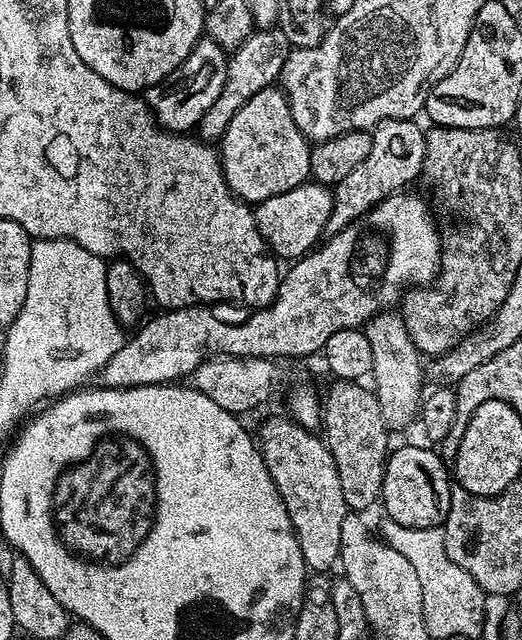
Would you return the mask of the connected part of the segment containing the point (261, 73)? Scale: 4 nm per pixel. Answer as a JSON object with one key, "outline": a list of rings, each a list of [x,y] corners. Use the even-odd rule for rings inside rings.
{"outline":[[[279,27],[272,29],[254,28],[252,35],[238,49],[232,50],[229,66],[227,67],[227,81],[223,83],[223,91],[219,91],[219,99],[211,103],[207,110],[207,115],[196,127],[196,132],[201,140],[210,143],[220,142],[221,137],[227,131],[227,123],[235,119],[235,114],[239,112],[239,107],[251,99],[251,95],[259,95],[259,91],[268,89],[278,84],[283,63],[287,63],[291,46],[287,35]]]}

